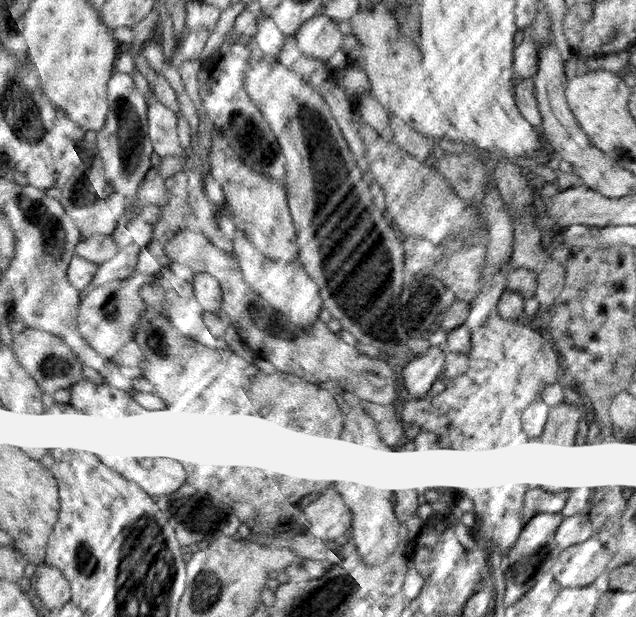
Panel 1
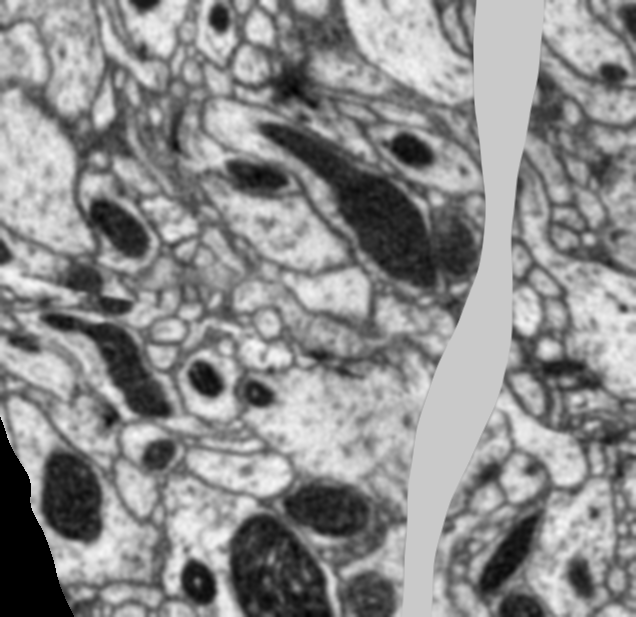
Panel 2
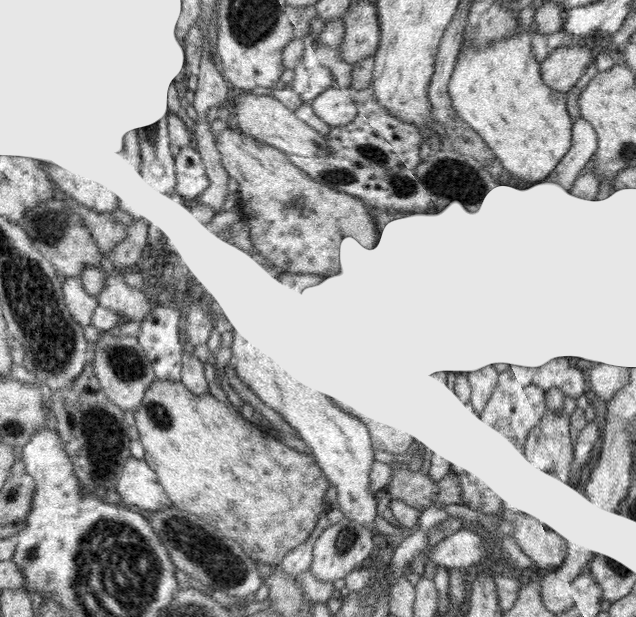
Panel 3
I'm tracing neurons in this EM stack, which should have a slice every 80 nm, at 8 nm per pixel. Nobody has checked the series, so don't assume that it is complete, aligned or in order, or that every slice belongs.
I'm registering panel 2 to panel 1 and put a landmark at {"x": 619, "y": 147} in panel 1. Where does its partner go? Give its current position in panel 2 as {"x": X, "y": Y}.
{"x": 608, "y": 66}

